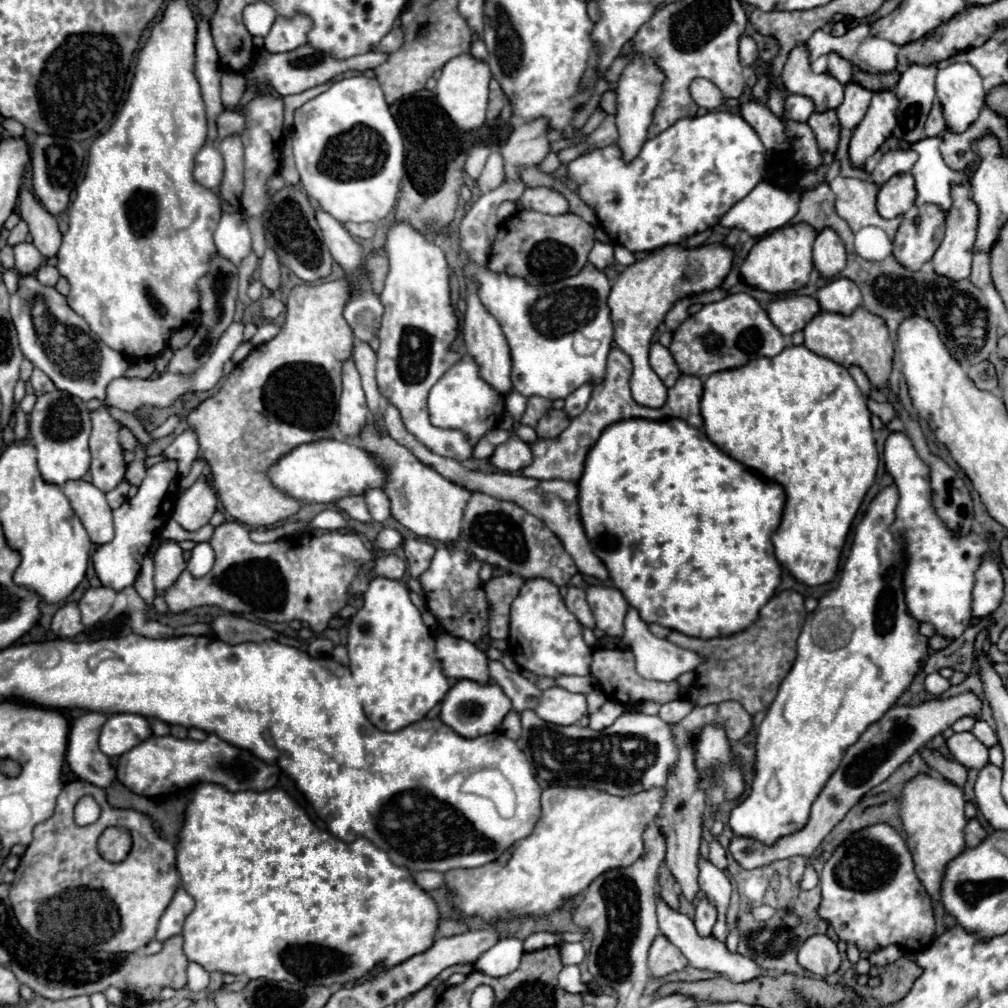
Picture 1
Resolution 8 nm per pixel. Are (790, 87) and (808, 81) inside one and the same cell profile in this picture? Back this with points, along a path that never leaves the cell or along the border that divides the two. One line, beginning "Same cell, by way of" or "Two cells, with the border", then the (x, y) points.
Same cell, by way of (799, 82)

